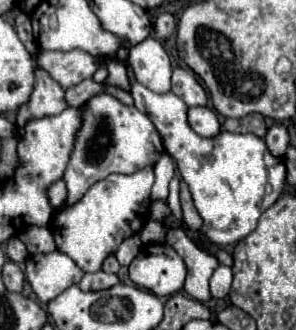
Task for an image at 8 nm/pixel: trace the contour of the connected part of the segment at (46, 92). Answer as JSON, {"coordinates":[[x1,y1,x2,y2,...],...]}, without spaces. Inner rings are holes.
{"coordinates":[[36,68,36,84,34,84,32,98,26,106,18,110,18,132,22,134,26,120,60,114,66,106,68,104,64,100,62,86,46,70]]}

